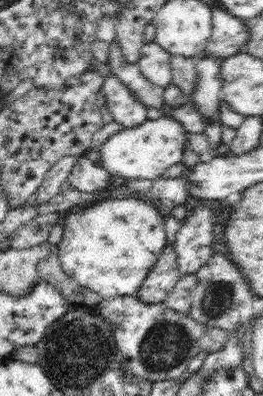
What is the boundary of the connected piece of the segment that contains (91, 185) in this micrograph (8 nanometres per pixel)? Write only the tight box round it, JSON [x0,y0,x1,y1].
[68,156,111,192]

